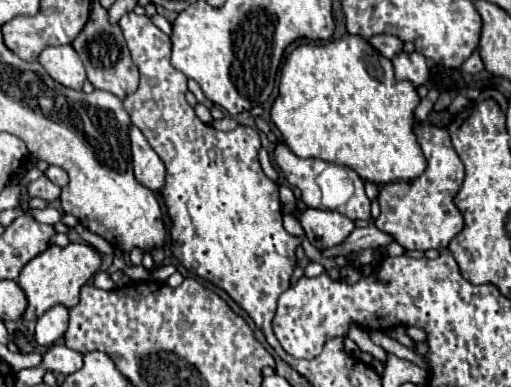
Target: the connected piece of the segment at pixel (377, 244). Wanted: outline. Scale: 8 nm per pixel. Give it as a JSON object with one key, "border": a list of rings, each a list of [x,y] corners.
{"border":[[[368,224],[366,228],[354,228],[354,232],[346,238],[346,242],[322,250],[322,256],[324,258],[350,256],[352,252],[360,252],[364,248],[382,248],[382,246],[388,246],[390,242],[392,242],[392,238],[388,234],[380,232],[374,224]]]}

